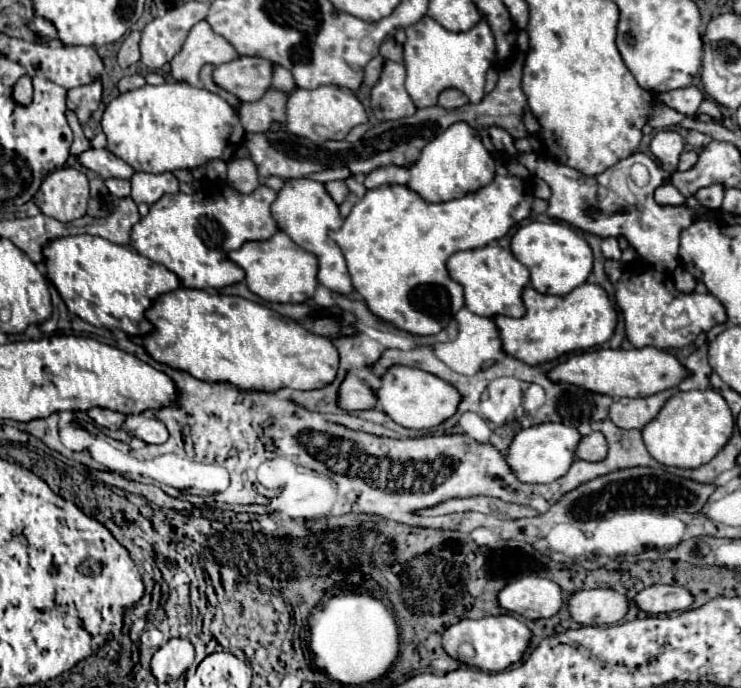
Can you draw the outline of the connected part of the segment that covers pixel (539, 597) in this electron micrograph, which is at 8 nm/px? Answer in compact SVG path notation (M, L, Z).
M525 576L513 580L499 592L501 608L515 612L527 620L551 618L563 606L559 584L539 576Z

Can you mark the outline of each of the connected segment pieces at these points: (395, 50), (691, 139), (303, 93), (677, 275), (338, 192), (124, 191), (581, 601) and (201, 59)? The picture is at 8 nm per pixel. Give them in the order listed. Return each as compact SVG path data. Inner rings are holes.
M389 38L389 40L385 40L385 42L381 44L379 54L381 54L383 58L387 58L387 60L403 62L403 46L401 46L401 44L397 44L393 38Z
M691 130L689 134L687 134L687 146L689 148L693 148L693 150L701 150L703 146L707 146L711 142L711 138L707 136L707 134L703 134L703 132L697 132L697 130Z
M319 86L315 90L293 90L287 106L287 130L311 142L345 140L345 136L359 124L367 124L367 112L357 96L348 89L337 86Z
M677 268L673 272L673 278L675 278L675 286L681 290L681 292L693 292L695 290L695 278L685 270L685 268Z
M335 180L335 182L327 182L325 184L325 190L327 190L327 194L333 198L333 202L335 204L341 204L343 200L345 200L345 196L347 196L347 186L343 184L343 180Z
M109 178L105 180L105 186L109 192L117 198L127 198L131 194L131 182L129 180L119 180L119 178Z
M579 590L569 598L569 612L575 622L591 626L611 626L625 618L629 600L617 590Z
M203 20L193 26L181 52L171 60L171 76L179 82L199 86L199 72L205 64L217 66L237 58L237 50L223 36L215 34L211 26Z

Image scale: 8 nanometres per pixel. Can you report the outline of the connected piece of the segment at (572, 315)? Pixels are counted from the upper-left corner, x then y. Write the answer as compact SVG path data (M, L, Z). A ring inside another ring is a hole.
M585 282L565 296L541 294L529 284L523 290L523 302L527 308L523 318L497 316L495 324L501 332L503 350L525 364L543 364L573 350L589 350L605 344L617 326L617 312L599 284Z

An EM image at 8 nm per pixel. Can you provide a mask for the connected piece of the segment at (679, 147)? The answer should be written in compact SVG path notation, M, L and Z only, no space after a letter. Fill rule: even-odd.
M661 130L651 140L651 152L659 158L663 166L669 166L669 168L677 168L679 154L683 152L683 148L685 148L685 142L675 130Z

